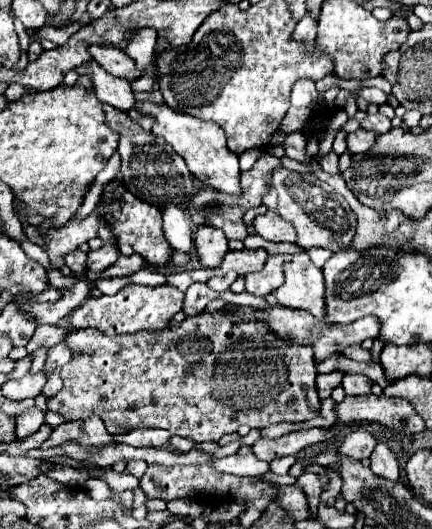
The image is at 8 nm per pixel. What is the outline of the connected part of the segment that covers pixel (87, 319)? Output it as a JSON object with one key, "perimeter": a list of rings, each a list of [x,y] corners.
{"perimeter":[[[167,285],[161,287],[139,287],[139,295],[135,295],[135,299],[127,299],[127,287],[121,289],[117,295],[107,297],[101,295],[99,299],[89,297],[81,307],[77,307],[71,317],[69,323],[73,329],[97,329],[103,335],[125,335],[125,333],[137,333],[137,331],[157,331],[169,325],[169,321],[173,319],[175,313],[181,311],[181,301],[177,299],[177,289],[169,289]]]}

